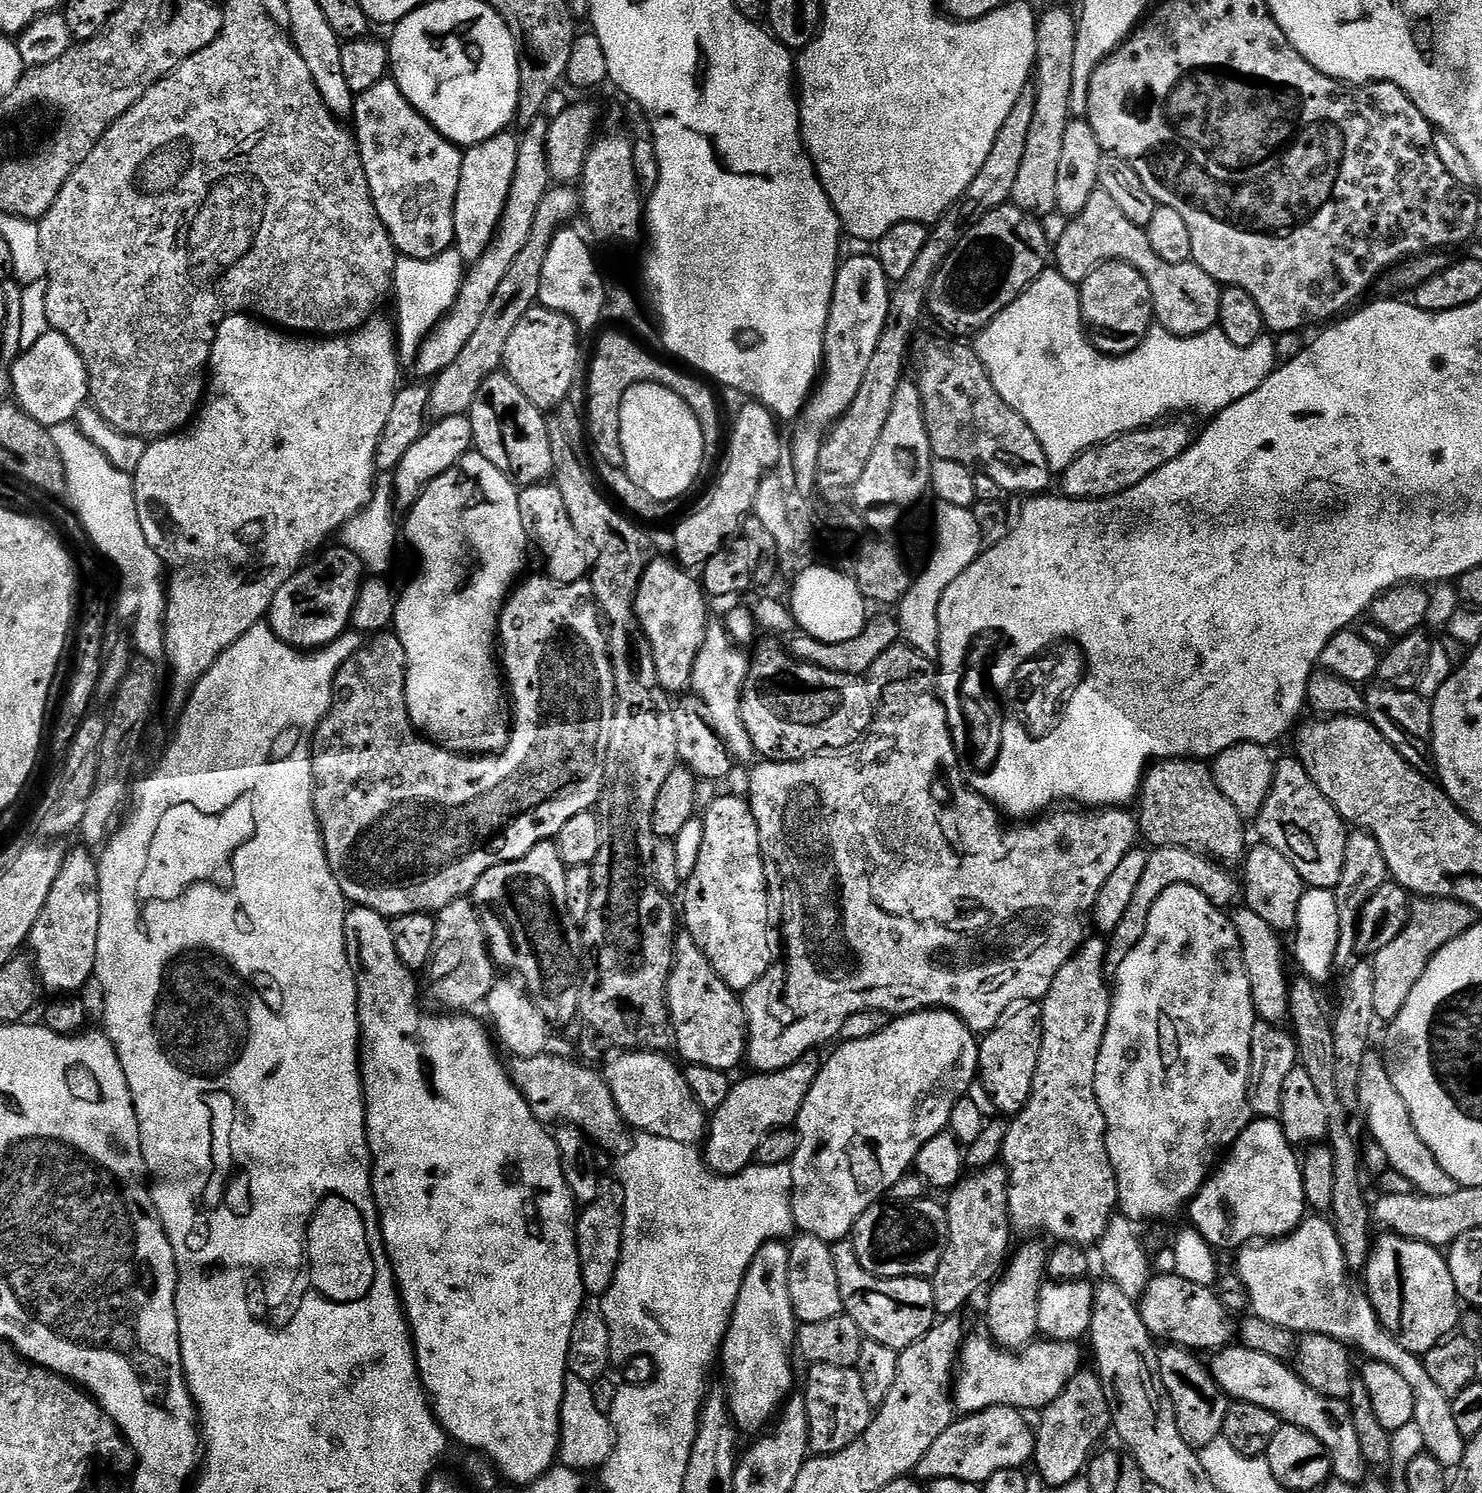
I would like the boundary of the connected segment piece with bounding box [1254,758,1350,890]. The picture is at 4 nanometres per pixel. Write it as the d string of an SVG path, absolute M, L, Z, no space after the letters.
M1291 759L1275 761L1268 797L1264 809L1255 817L1254 824L1264 835L1261 836L1263 843L1278 850L1278 854L1287 856L1308 888L1332 890L1340 881L1350 828L1324 797L1322 790L1314 786L1310 774L1306 774L1299 759Z

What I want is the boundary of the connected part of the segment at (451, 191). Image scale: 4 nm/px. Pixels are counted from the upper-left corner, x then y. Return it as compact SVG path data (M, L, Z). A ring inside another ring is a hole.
M391 78L379 80L374 86L370 86L370 90L355 97L351 119L356 120L354 135L356 144L360 147L372 201L397 253L415 260L429 260L449 251L456 239L454 202L462 178L464 152L450 143L422 114L418 114L418 110L414 110L410 102L406 102L402 90Z

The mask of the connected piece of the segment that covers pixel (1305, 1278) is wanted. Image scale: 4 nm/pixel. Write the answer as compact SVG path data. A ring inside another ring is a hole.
M1320 1214L1309 1215L1307 1218L1300 1221L1300 1225L1298 1225L1296 1229L1290 1233L1290 1235L1282 1236L1279 1240L1273 1240L1271 1242L1260 1242L1255 1246L1245 1246L1239 1249L1237 1256L1240 1257L1236 1260L1236 1272L1240 1275L1240 1284L1244 1287L1245 1294L1248 1295L1248 1304L1252 1307L1252 1309L1250 1309L1251 1315L1257 1316L1266 1322L1270 1322L1274 1326L1282 1326L1286 1330L1290 1330L1291 1332L1295 1332L1297 1334L1307 1334L1310 1336L1313 1336L1314 1334L1322 1334L1326 1338L1334 1338L1338 1342L1342 1342L1349 1349L1355 1350L1355 1348L1357 1348L1357 1350L1364 1355L1364 1358L1367 1358L1368 1360L1377 1360L1386 1366L1390 1366L1394 1370L1398 1370L1398 1374L1406 1380L1406 1383L1410 1386L1410 1390L1414 1396L1414 1421L1418 1426L1418 1430L1421 1431L1427 1455L1432 1456L1439 1464L1443 1464L1445 1469L1448 1470L1455 1469L1457 1465L1459 1465L1460 1460L1464 1457L1466 1444L1465 1441L1460 1439L1458 1428L1454 1426L1454 1416L1452 1414L1452 1405L1449 1397L1444 1396L1442 1392L1434 1386L1434 1382L1430 1379L1430 1374L1426 1374L1423 1359L1416 1356L1410 1350L1406 1350L1388 1332L1388 1329L1384 1327L1384 1323L1378 1318L1378 1314L1374 1310L1374 1306L1372 1305L1371 1300L1368 1299L1367 1295L1365 1295L1363 1291L1355 1292L1355 1290L1352 1289L1352 1284L1348 1281L1348 1278L1350 1278L1350 1271L1347 1266L1346 1258L1343 1254L1342 1246L1339 1245L1338 1236L1335 1233L1331 1219L1325 1218Z

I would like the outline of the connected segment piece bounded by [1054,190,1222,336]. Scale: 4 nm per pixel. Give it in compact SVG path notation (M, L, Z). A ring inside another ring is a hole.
M1099 190L1090 194L1090 202L1086 202L1086 206L1082 206L1079 214L1071 217L1065 224L1068 225L1065 226L1064 233L1057 240L1055 237L1054 240L1054 267L1062 274L1062 278L1066 278L1071 284L1080 285L1100 264L1111 260L1121 260L1134 266L1134 270L1138 270L1138 274L1146 278L1152 295L1152 315L1155 323L1166 329L1171 336L1197 336L1219 325L1221 285L1194 262L1187 264L1162 262L1162 258L1158 258L1158 254L1154 254L1154 250L1150 247L1147 231L1141 225L1130 222L1122 214L1122 210L1118 210L1110 194Z

